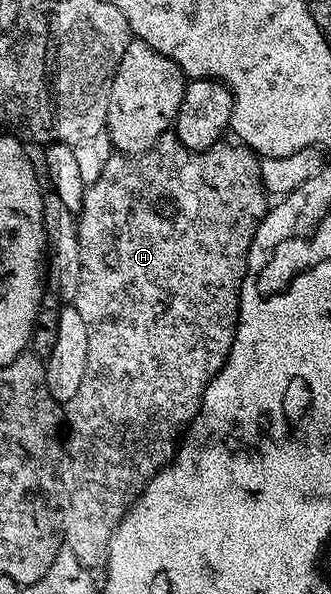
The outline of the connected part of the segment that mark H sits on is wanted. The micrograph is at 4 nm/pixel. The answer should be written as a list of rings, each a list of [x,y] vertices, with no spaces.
[[[164,134],[153,148],[137,153],[135,156],[112,154],[109,162],[105,162],[105,170],[101,170],[101,178],[87,185],[87,193],[83,199],[83,208],[77,213],[79,221],[79,241],[81,242],[81,286],[77,286],[74,307],[81,314],[81,319],[87,323],[89,330],[89,358],[85,362],[85,379],[77,394],[65,401],[65,460],[71,463],[69,472],[69,491],[67,494],[67,511],[63,513],[62,543],[74,554],[77,562],[86,568],[95,570],[97,566],[106,565],[107,547],[115,533],[115,527],[123,521],[127,509],[135,503],[143,488],[155,475],[168,464],[176,455],[177,445],[191,421],[199,415],[199,407],[203,401],[209,382],[223,368],[228,354],[235,341],[235,327],[239,324],[239,295],[243,289],[243,276],[247,273],[247,255],[259,229],[259,223],[266,218],[269,211],[269,193],[262,182],[260,157],[254,156],[251,166],[237,168],[233,172],[233,182],[229,188],[223,184],[223,156],[219,162],[215,160],[215,151],[206,148],[204,152],[191,152],[174,134]]]

